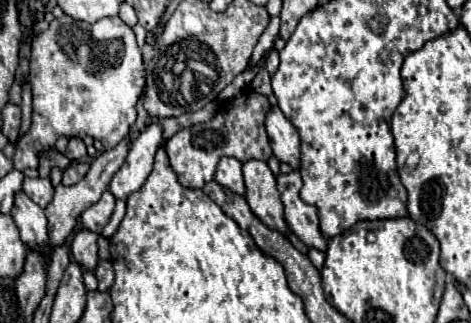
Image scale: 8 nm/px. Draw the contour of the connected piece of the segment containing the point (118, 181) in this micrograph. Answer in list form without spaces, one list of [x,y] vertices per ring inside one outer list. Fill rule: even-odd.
[[[153,123],[141,135],[131,143],[129,155],[125,159],[125,165],[113,175],[109,191],[117,199],[127,199],[131,193],[139,191],[145,179],[149,177],[153,169],[153,157],[157,147],[163,143],[161,137],[161,125]]]

